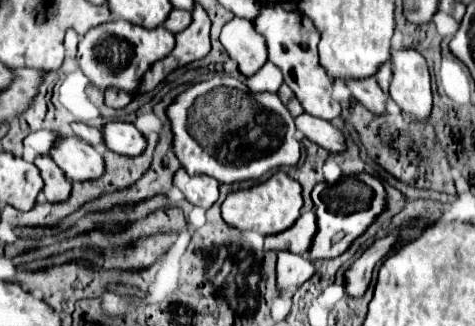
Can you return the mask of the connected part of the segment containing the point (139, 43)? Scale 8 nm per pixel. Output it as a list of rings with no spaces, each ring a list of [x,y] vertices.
[[[111,19],[109,23],[101,23],[101,27],[91,27],[79,41],[77,63],[85,77],[99,89],[107,91],[109,87],[117,87],[123,91],[135,91],[145,75],[145,71],[175,47],[175,37],[165,27],[145,29],[137,27],[123,19]]]

